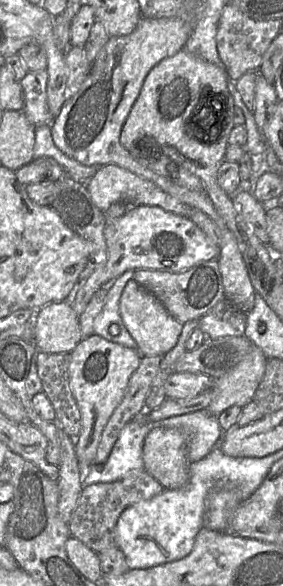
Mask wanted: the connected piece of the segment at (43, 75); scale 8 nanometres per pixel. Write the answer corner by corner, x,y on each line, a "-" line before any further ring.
47,69
28,71
24,78
19,81
24,96
23,112
35,127
51,125
55,117
47,105
47,82

